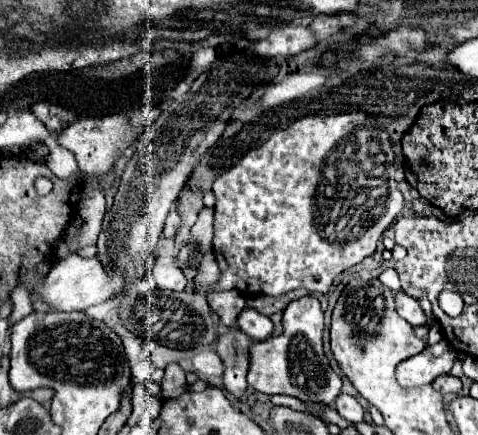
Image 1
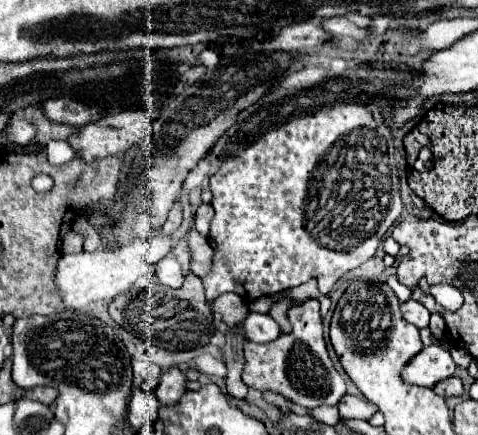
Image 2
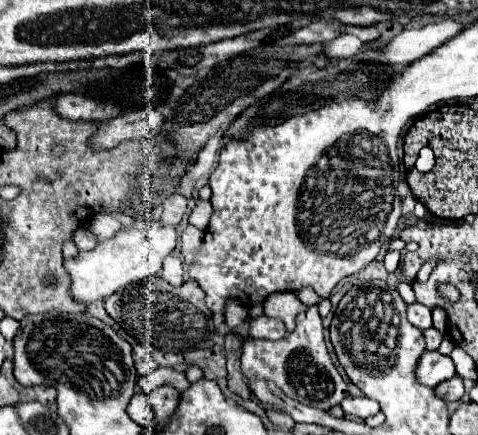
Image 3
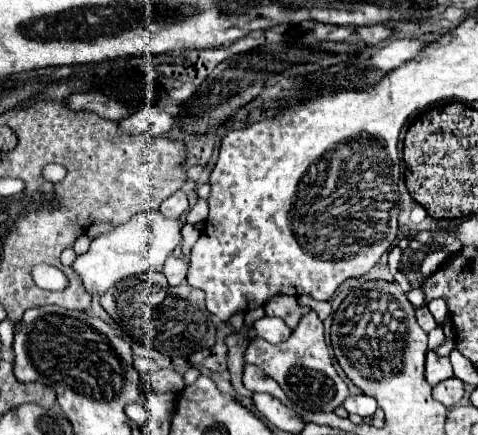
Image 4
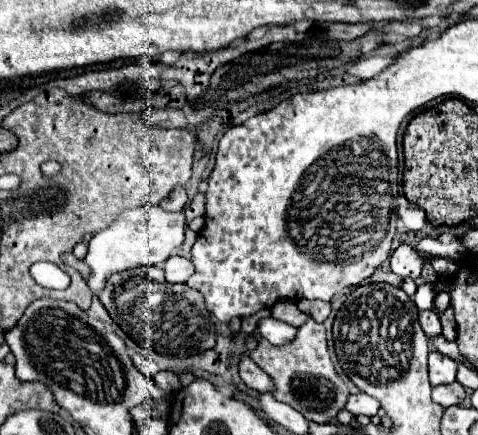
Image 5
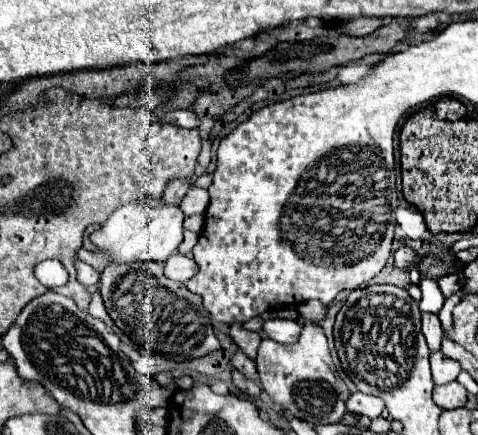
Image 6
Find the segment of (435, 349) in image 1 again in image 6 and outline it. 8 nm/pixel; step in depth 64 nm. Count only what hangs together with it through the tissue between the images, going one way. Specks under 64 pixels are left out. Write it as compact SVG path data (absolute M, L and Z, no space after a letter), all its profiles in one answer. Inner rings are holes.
M442 352L430 354L430 366L432 366L434 384L450 384L456 380L456 376L460 372L460 364L456 360L446 358Z

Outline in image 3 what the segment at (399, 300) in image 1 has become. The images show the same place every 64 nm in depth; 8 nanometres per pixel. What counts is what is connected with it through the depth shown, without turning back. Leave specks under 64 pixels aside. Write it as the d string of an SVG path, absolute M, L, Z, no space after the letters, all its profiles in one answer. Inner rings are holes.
M418 302L408 304L406 314L408 314L408 322L414 324L416 328L420 328L420 330L426 330L426 328L432 326L432 314L430 314L430 310L426 306L418 304Z

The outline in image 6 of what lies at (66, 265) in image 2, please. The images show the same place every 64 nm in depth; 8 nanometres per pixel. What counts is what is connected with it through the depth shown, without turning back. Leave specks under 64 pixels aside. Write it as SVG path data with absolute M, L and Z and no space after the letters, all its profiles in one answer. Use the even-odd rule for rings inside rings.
M144 200L122 206L110 220L96 230L90 240L96 254L108 256L108 264L126 262L166 262L182 244L184 214L180 208L162 204L162 200Z

